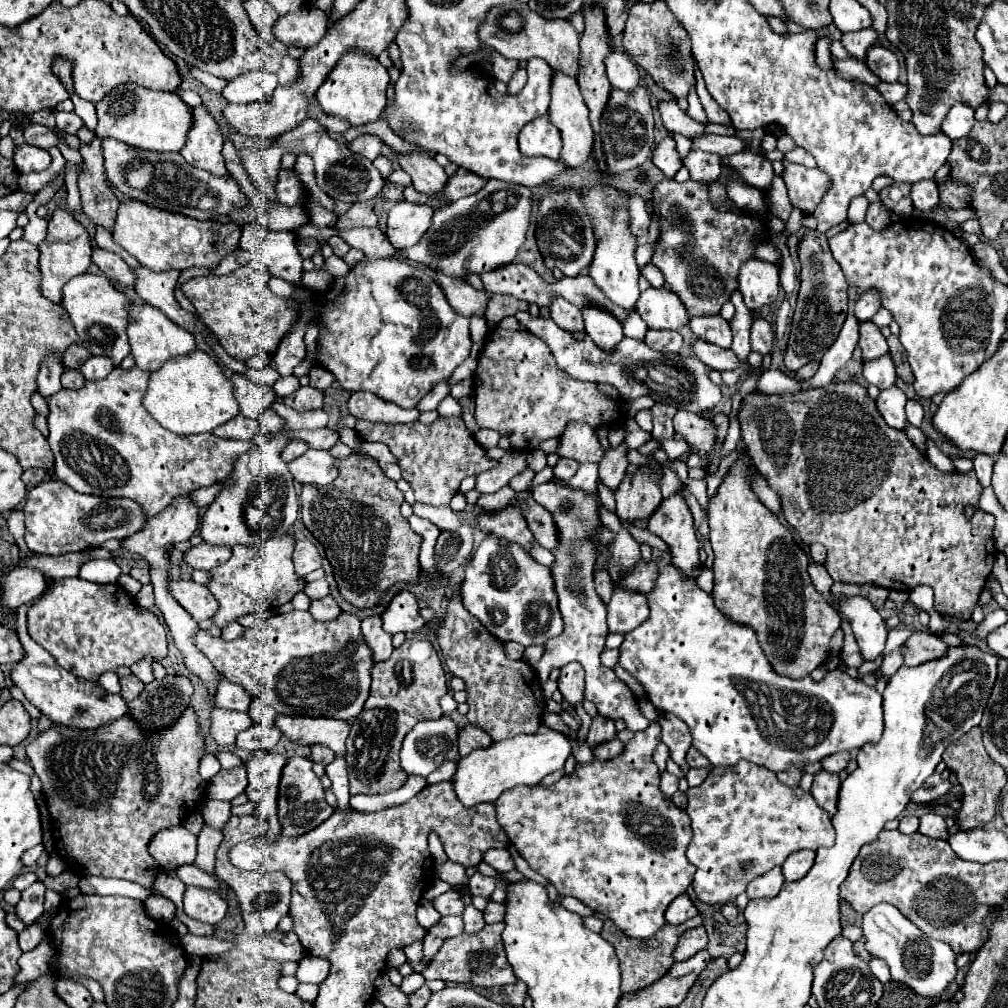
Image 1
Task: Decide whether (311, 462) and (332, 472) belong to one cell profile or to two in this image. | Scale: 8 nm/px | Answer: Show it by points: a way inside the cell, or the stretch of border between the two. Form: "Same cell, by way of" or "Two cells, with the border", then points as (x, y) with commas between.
Same cell, by way of (328, 477)

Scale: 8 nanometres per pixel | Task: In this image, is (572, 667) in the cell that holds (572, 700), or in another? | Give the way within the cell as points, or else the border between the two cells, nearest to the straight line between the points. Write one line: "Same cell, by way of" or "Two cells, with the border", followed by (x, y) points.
Same cell, by way of (572, 679)

